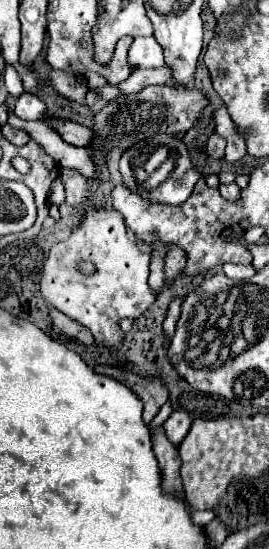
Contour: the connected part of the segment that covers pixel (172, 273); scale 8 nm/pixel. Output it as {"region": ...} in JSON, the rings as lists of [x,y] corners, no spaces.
{"region":[[[171,248],[167,252],[167,260],[165,260],[165,276],[167,276],[165,284],[167,286],[171,284],[171,280],[175,280],[179,276],[183,266],[185,266],[185,252],[181,248]]]}

